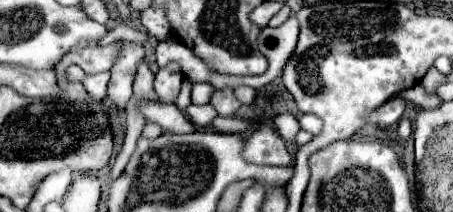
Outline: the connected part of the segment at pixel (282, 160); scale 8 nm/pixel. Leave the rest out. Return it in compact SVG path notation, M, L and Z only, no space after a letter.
M260 124L258 130L244 140L244 158L252 164L268 166L290 166L292 156L280 138L280 134L270 124Z

